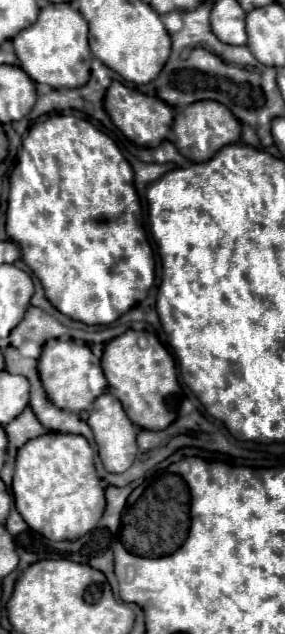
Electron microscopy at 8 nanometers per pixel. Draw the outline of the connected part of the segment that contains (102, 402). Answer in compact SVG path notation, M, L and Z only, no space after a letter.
M110 393L100 395L94 401L94 411L88 417L88 425L94 433L94 441L98 445L98 455L102 459L104 469L110 473L124 473L134 463L138 447L136 447L136 427L126 417L120 401Z

